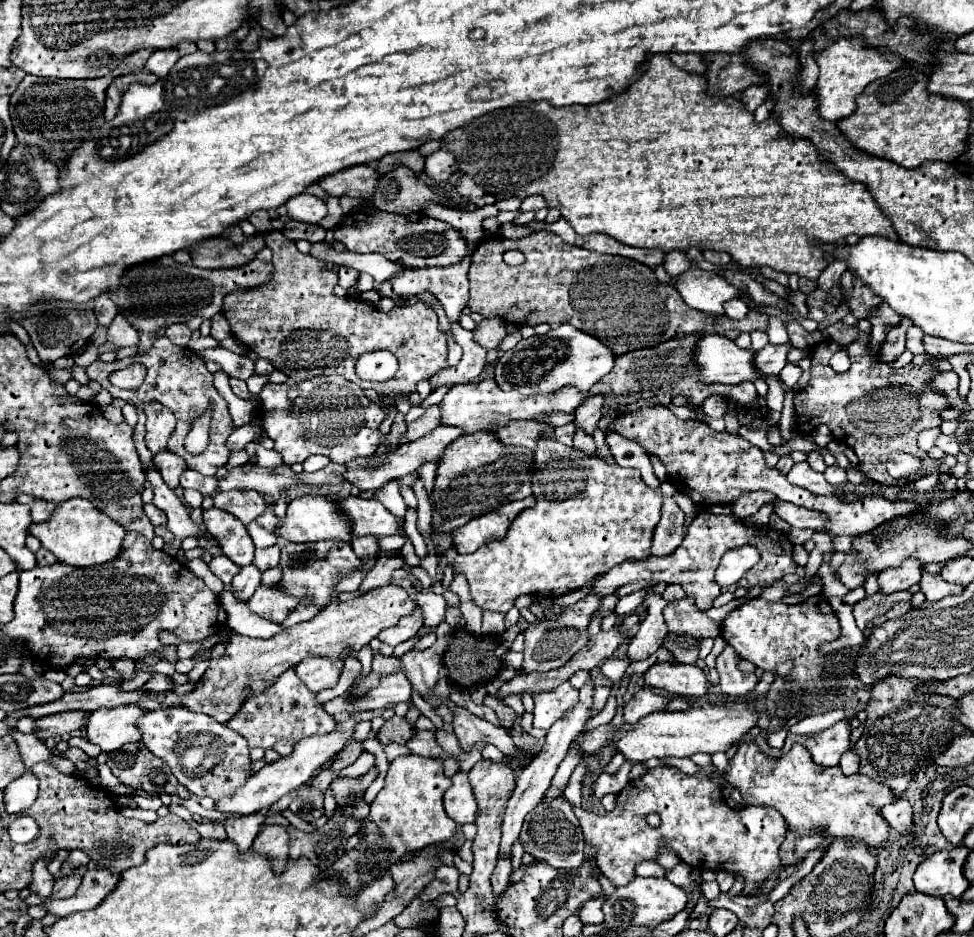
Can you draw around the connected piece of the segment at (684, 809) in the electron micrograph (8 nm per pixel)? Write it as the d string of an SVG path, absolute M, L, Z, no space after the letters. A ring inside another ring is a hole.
M715 765L701 767L693 775L685 775L675 767L655 767L655 769L649 769L643 777L627 783L627 787L617 795L617 805L611 813L595 815L595 813L587 813L581 807L573 807L573 811L579 819L585 841L597 847L597 867L615 887L631 883L631 879L635 879L635 865L641 861L655 859L659 847L667 845L693 869L741 873L745 877L743 895L767 893L771 887L775 887L775 879L783 869L779 861L779 847L785 841L787 823L783 815L773 807L747 805L739 811L731 809L721 793L723 789L721 785L723 785L723 773ZM649 813L657 813L661 817L661 825L657 829L647 825L645 817Z

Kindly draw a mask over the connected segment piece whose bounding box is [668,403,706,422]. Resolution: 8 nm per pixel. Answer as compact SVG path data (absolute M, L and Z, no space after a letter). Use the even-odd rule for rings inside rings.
M672 403L668 405L668 408L681 420L699 420L705 421L706 414L702 409L690 409L685 406L674 406Z

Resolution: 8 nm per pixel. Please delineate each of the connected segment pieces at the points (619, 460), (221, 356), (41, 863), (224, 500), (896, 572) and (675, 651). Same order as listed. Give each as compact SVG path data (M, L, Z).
M605 433L605 445L609 447L613 459L617 465L621 467L637 467L643 475L643 481L649 485L649 487L659 487L661 481L653 475L653 467L651 467L651 461L649 461L649 455L645 453L645 449L635 443L635 441L629 441L621 435L615 435L615 433Z
M205 349L201 351L201 357L205 361L215 361L221 365L221 369L229 375L229 377L237 377L237 379L243 379L247 381L251 375L255 375L255 367L253 367L253 361L245 355L237 355L237 353L231 353L227 349Z
M43 857L35 861L35 865L33 865L33 881L29 885L31 893L37 893L41 897L49 897L49 893L53 889L53 883L55 883L53 875L47 871L47 863L49 861L43 859Z
M221 491L213 497L213 503L217 509L223 509L237 519L241 519L245 525L249 525L255 517L259 517L265 511L263 495L257 491Z
M907 559L907 563L903 563L903 567L883 571L877 575L879 591L885 595L895 593L895 591L905 591L921 581L921 571L923 569L919 567L919 563L915 563L915 559Z
M667 633L663 639L663 647L679 661L679 663L695 663L699 657L699 639L683 633Z

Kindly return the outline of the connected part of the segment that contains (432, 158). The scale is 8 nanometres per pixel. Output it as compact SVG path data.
M441 149L441 151L433 153L433 155L429 155L427 161L425 161L427 177L437 181L437 183L439 181L447 181L455 171L457 171L457 159L449 151Z

